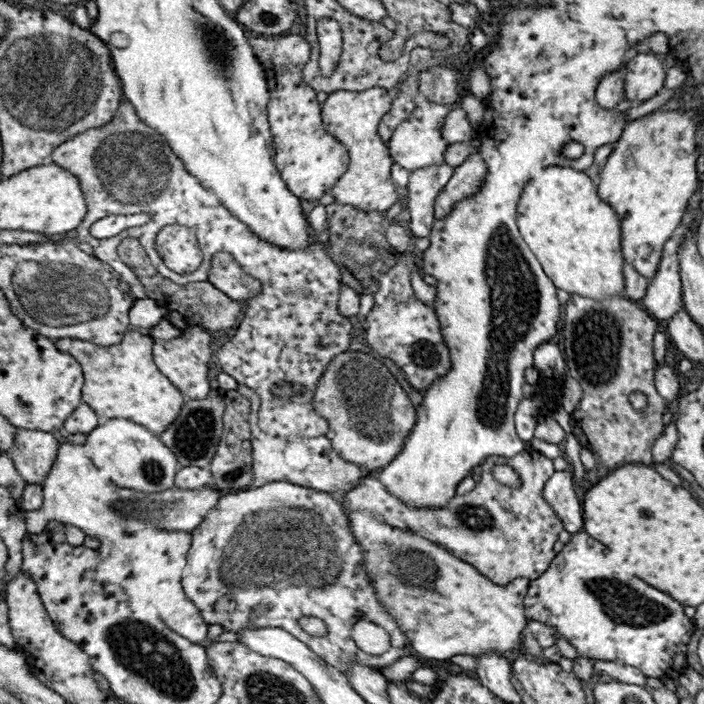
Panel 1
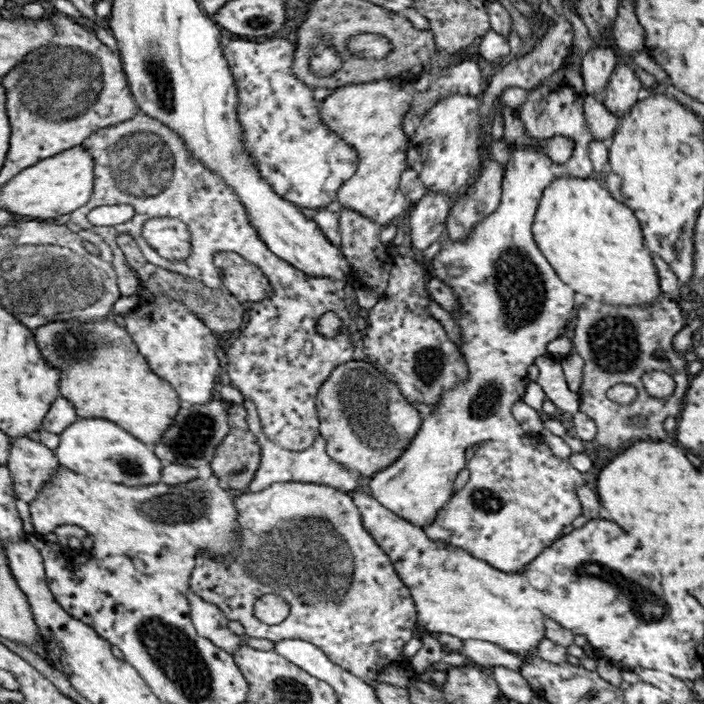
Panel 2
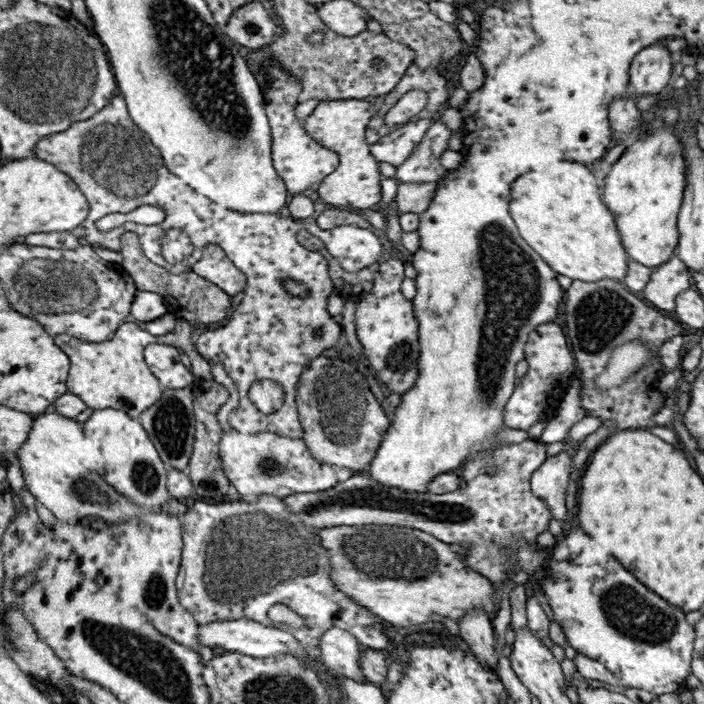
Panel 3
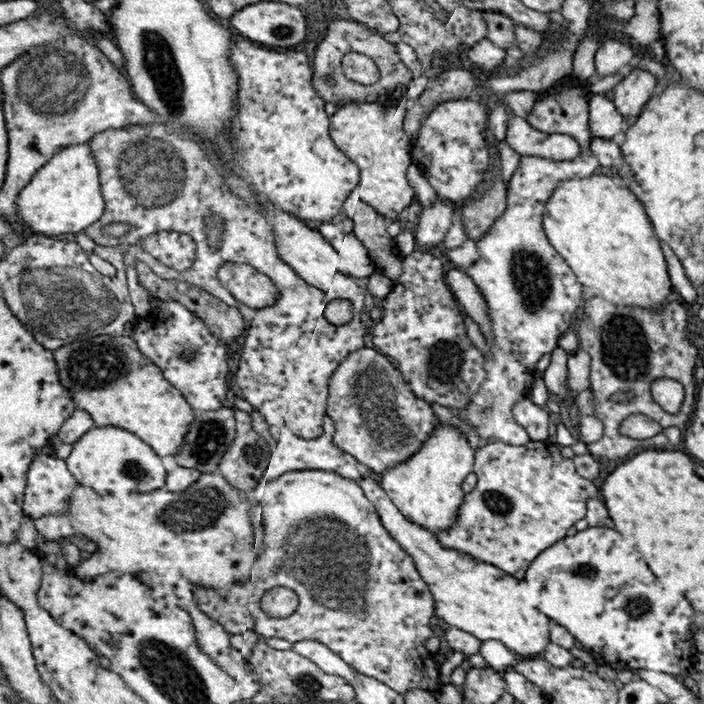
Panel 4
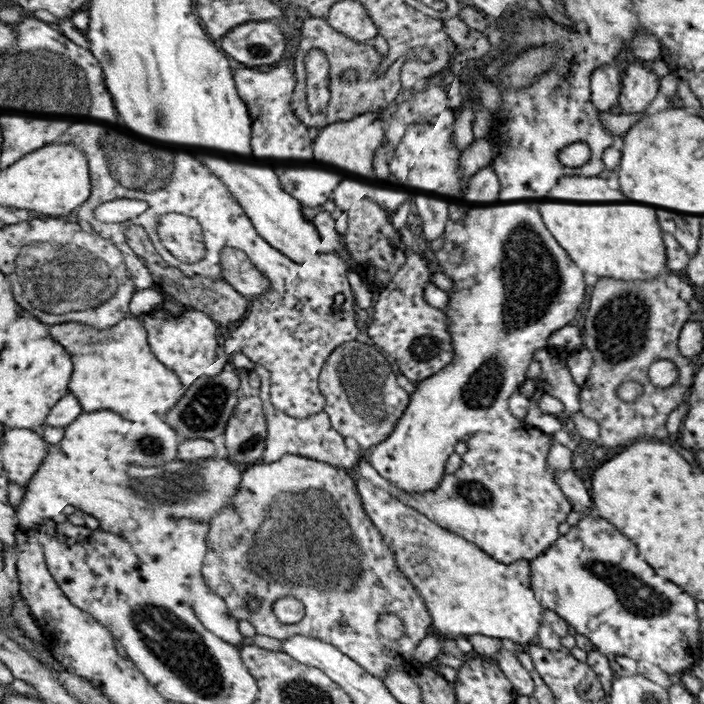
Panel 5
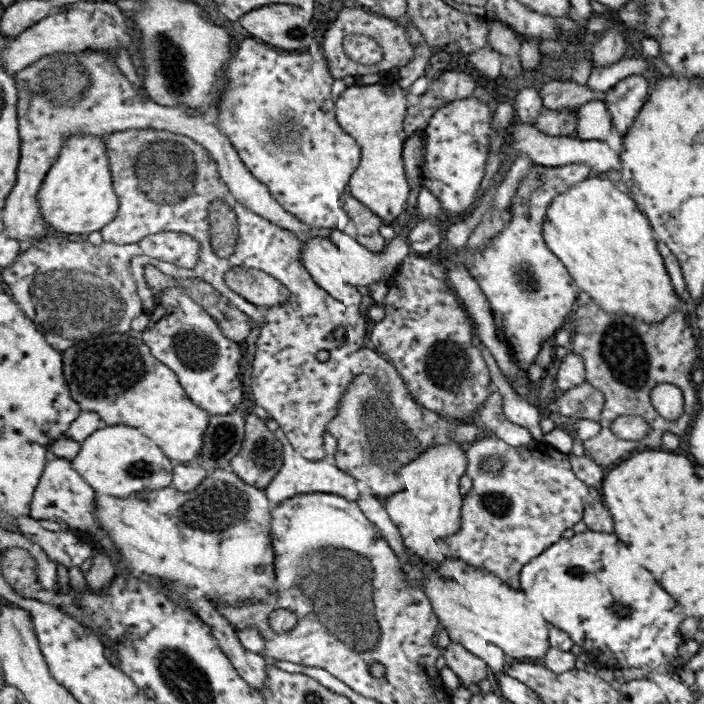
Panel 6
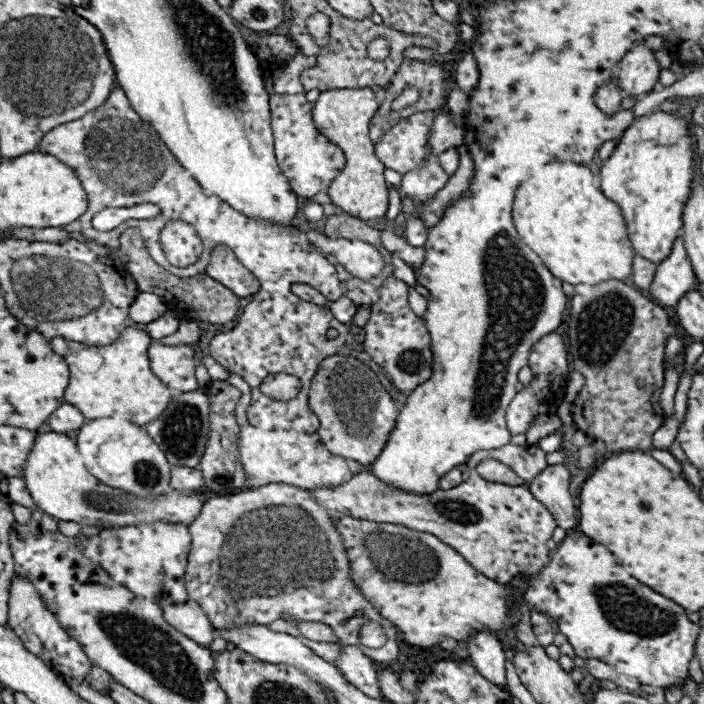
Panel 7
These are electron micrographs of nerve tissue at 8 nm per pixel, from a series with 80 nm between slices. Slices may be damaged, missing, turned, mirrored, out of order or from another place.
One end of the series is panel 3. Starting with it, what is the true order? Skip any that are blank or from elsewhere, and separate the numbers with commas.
3, 7, 1, 5, 2, 4, 6

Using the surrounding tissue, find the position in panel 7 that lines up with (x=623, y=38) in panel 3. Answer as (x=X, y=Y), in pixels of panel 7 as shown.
(x=611, y=33)

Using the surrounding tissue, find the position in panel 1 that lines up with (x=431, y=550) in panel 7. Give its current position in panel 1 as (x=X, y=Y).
(x=436, y=557)

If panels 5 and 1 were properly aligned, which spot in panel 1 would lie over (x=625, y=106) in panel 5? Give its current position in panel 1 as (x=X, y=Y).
(x=626, y=102)

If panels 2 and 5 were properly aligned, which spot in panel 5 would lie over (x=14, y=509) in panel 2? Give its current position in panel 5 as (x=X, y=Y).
(x=11, y=506)

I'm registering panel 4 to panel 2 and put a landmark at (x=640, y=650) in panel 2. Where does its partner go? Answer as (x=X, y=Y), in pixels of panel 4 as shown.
(x=629, y=647)

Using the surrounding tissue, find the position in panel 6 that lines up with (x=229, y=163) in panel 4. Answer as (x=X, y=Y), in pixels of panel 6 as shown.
(x=236, y=163)

